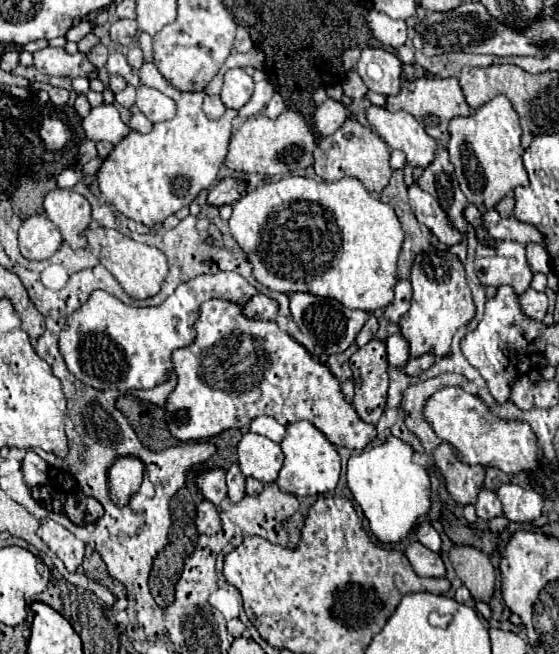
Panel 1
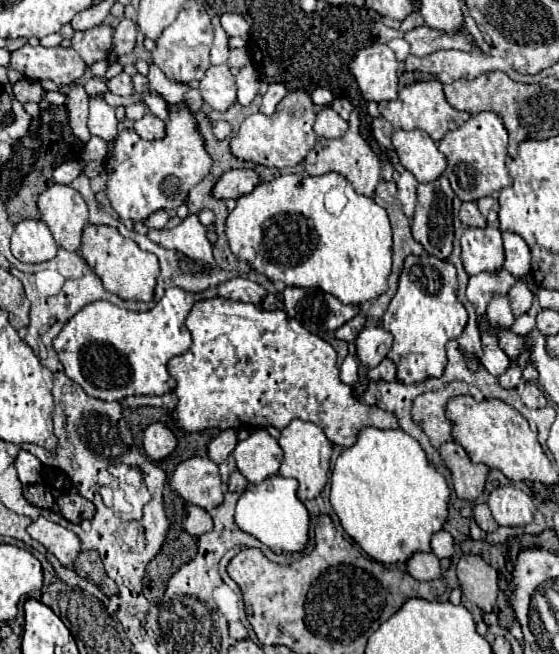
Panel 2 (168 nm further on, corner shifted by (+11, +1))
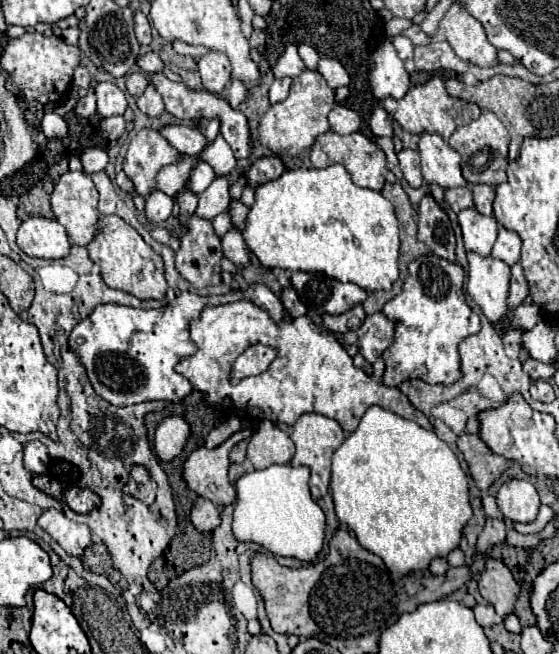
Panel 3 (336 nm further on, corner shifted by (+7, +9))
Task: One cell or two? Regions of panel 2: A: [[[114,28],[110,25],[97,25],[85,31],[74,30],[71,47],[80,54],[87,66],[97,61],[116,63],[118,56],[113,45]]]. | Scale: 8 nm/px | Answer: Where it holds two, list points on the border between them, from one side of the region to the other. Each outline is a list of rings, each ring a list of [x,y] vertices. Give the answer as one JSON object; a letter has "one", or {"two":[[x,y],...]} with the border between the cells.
{"A":"one"}

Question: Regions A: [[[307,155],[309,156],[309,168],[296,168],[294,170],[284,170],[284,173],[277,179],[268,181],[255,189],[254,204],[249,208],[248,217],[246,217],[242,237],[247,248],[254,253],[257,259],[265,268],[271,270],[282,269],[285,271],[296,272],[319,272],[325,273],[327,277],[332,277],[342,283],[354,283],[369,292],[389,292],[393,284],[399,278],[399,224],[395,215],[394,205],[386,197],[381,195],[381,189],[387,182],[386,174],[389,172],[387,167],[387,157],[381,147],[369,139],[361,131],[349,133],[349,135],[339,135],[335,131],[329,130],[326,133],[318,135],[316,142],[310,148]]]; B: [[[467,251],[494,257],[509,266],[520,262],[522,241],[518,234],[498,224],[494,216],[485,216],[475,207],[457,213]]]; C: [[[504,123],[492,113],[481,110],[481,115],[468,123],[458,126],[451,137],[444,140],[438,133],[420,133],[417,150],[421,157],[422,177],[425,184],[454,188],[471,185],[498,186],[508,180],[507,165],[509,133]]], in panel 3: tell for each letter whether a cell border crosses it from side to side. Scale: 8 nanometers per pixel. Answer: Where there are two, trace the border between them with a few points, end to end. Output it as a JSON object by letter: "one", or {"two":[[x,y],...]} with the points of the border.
{"A":{"two":[[310,166],[323,168],[330,164],[341,164],[355,184],[380,191]]},"B":{"two":[[499,224],[495,241],[492,244],[491,255]]},"C":{"two":[[447,140],[459,155],[460,172],[467,183]]}}

